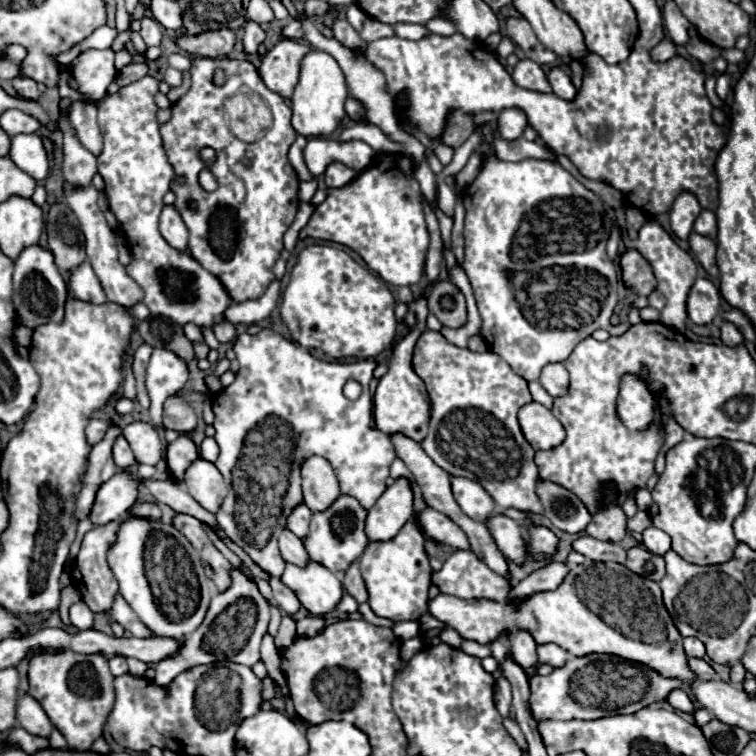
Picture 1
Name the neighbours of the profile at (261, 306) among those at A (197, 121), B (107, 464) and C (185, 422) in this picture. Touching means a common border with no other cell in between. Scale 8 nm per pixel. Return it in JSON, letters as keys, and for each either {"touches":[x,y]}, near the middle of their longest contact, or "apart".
{"A":{"touches":[255,298]},"B":"apart","C":"apart"}

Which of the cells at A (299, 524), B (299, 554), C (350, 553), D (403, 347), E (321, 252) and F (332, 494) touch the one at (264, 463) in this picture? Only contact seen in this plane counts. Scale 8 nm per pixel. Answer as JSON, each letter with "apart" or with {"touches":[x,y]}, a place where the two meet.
{"A":{"touches":[290,512]},"B":{"touches":[278,547]},"C":{"touches":[355,499]},"D":{"touches":[372,404]},"E":{"touches":[354,360]},"F":{"touches":[329,464]}}

